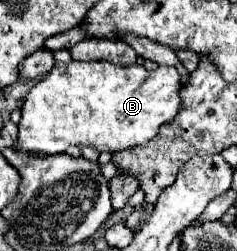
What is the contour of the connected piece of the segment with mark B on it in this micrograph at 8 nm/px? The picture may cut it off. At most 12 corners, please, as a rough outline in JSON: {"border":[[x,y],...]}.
{"border":[[56,65],[16,149],[124,151],[182,107],[176,67]]}

